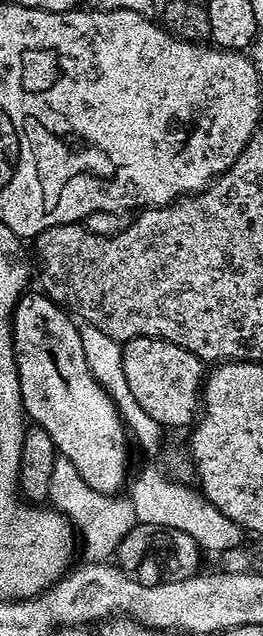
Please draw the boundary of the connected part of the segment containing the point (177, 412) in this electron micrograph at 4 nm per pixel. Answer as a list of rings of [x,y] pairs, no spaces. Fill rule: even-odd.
[[[140,335],[123,344],[122,370],[130,393],[138,405],[158,421],[161,428],[184,427],[197,418],[202,403],[202,384],[206,374],[205,360],[165,339],[151,339]]]

